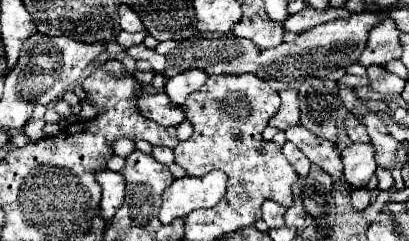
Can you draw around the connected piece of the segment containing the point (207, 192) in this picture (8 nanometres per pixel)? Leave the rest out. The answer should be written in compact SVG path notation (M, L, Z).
M212 170L202 178L184 176L164 190L158 218L162 224L170 224L174 218L188 216L194 208L212 208L224 192L226 176L220 170Z

